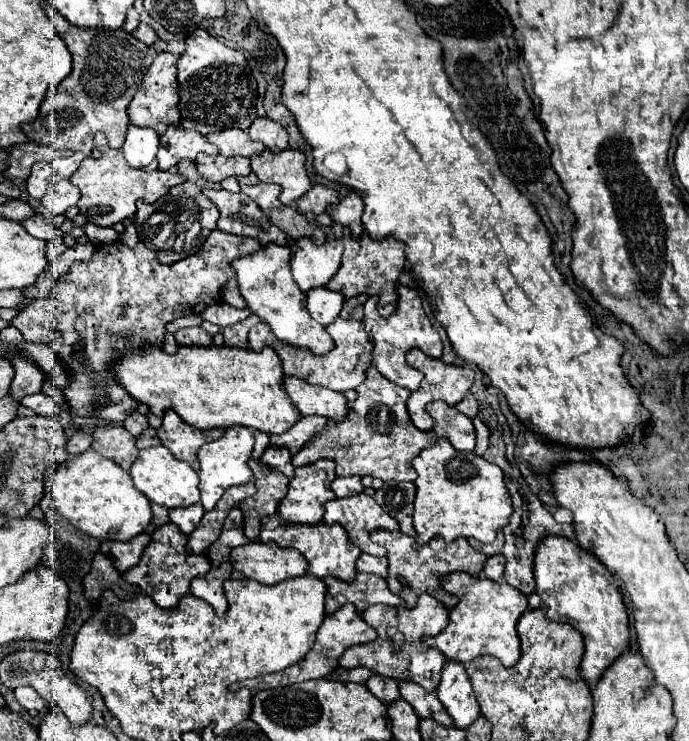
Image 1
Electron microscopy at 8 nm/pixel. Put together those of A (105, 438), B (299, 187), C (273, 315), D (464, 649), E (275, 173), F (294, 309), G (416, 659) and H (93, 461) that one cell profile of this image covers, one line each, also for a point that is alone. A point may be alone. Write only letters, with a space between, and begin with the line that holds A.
A
B E
C F
D
G
H

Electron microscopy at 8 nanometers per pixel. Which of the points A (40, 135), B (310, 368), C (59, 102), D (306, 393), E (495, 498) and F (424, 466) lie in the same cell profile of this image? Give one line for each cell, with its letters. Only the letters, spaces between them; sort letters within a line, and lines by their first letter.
A C
B
D
E F

